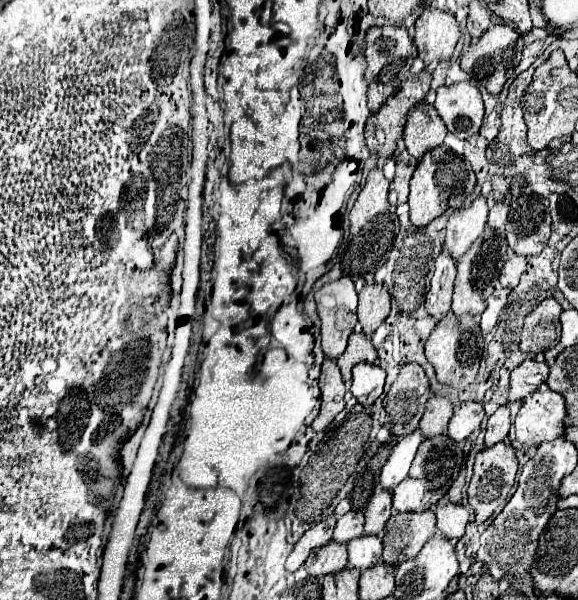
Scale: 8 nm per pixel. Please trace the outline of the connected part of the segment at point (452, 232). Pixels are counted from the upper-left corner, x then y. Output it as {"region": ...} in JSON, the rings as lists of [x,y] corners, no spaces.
{"region":[[[479,197],[471,203],[471,207],[457,209],[449,217],[443,249],[453,257],[453,261],[459,261],[473,245],[473,241],[483,233],[487,223],[487,213],[489,213],[487,203],[483,197]]]}

